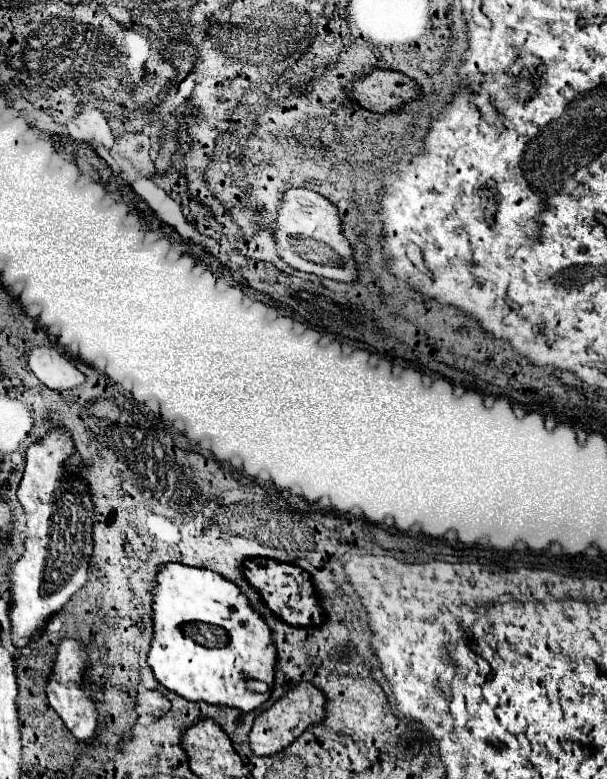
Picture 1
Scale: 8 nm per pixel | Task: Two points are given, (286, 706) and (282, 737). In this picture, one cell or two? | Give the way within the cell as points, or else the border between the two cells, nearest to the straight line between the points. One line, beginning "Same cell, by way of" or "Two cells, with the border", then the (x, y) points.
Same cell, by way of (284, 733)

